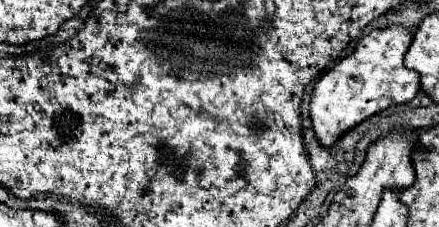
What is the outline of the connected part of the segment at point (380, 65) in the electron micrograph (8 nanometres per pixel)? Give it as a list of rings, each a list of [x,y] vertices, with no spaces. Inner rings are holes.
[[[402,25],[374,29],[370,35],[360,39],[348,57],[340,59],[320,77],[310,101],[310,115],[314,125],[312,129],[324,147],[330,147],[340,135],[370,115],[392,105],[408,103],[416,97],[420,91],[420,73],[404,65],[404,55],[412,45],[412,39],[412,31],[402,29]]]

